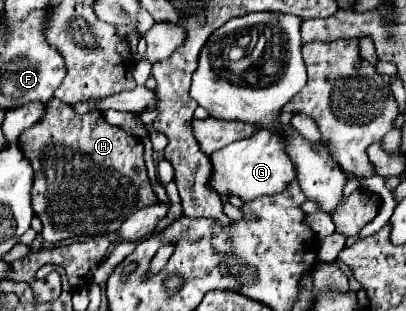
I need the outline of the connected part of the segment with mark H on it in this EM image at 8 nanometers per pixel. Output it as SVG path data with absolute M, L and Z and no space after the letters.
M53 98L43 120L19 136L19 148L31 160L35 172L31 204L43 224L41 236L45 242L113 232L115 224L121 224L115 214L125 208L131 210L135 204L145 208L159 202L147 176L141 140L107 124L99 110L79 116L71 106Z

